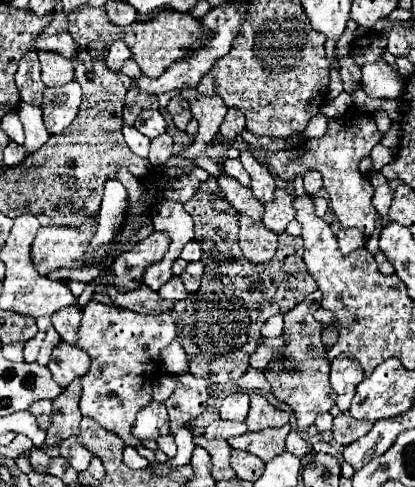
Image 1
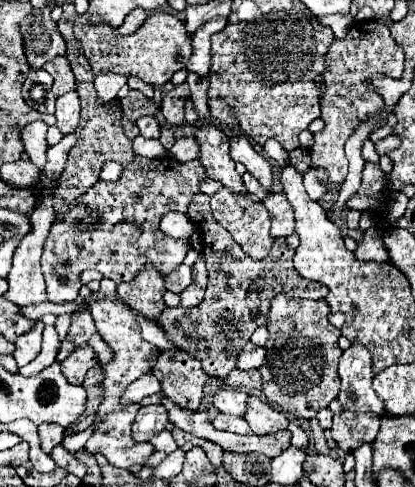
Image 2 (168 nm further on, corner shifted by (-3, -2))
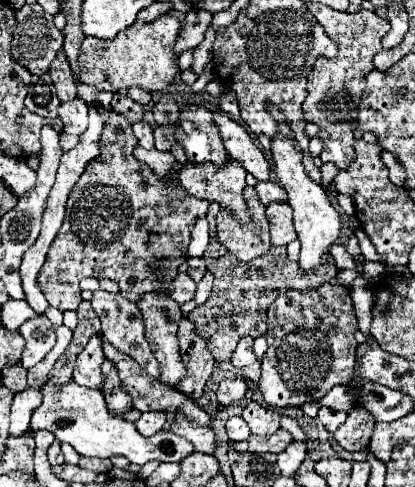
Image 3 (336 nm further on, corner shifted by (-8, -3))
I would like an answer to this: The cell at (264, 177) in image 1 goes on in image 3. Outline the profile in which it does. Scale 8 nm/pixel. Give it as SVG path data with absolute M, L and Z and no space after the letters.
M214 112L214 122L230 158L238 160L256 180L270 180L270 164L260 148L252 142L248 130L222 112Z

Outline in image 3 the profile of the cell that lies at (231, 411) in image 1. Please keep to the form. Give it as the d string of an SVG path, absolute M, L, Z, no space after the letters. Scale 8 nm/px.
M224 378L220 382L220 386L218 386L218 392L216 392L218 402L226 404L226 406L232 406L232 404L236 404L244 396L246 388L248 386L246 386L244 378Z

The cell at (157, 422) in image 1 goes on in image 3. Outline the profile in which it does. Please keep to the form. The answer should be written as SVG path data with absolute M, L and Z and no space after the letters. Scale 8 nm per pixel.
M146 412L136 420L136 430L142 436L154 436L160 432L166 424L166 414L164 412Z

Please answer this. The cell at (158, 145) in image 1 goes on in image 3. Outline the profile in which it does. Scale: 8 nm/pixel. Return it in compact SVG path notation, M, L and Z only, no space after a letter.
M158 126L154 130L154 140L156 140L156 150L160 152L168 152L174 144L176 144L176 138L174 138L174 132L176 132L176 126Z

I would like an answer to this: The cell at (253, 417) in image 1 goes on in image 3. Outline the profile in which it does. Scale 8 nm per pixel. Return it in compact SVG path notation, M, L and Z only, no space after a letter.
M250 402L244 408L242 418L248 422L250 432L256 436L270 436L280 428L280 414L272 408L260 406L258 402Z

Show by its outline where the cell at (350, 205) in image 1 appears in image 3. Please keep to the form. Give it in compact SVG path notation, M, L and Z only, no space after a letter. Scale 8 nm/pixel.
M306 4L308 10L314 14L318 24L324 28L324 32L336 42L338 54L334 58L320 56L314 68L308 72L308 84L306 84L306 100L302 104L304 120L314 122L318 130L318 138L322 140L322 162L332 162L340 170L348 168L354 156L354 128L358 122L358 106L364 92L364 78L374 68L372 60L382 50L380 40L390 30L390 22L386 18L380 18L376 12L360 10L356 14L348 12L336 12L332 8L326 8L322 4Z

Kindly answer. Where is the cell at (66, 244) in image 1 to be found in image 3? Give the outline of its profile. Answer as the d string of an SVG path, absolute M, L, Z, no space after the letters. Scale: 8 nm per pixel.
M100 108L100 114L106 114L104 130L98 142L100 156L96 160L90 160L88 168L72 188L64 224L58 236L54 238L48 258L38 276L38 284L48 304L58 308L60 312L78 310L82 300L78 284L82 278L88 276L90 278L102 276L118 282L120 294L130 302L138 302L142 300L144 294L154 292L156 280L152 280L152 276L156 276L156 272L152 272L152 268L146 268L146 264L152 264L152 260L160 260L160 256L186 256L190 242L190 228L196 222L196 218L206 216L208 210L208 202L188 196L184 188L180 188L180 182L176 180L182 168L180 164L174 164L174 170L168 174L168 180L160 180L144 162L136 160L134 156L138 140L132 136L132 124L128 124L124 116L116 116L116 112L106 108Z

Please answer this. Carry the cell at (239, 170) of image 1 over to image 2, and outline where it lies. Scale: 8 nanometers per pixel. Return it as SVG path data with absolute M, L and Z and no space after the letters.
M245 173L241 179L243 179L245 187L247 187L247 193L249 193L249 195L253 195L253 197L255 197L255 201L261 201L263 197L267 197L267 195L269 195L269 191L265 191L265 189L259 185L259 181L257 181L257 179L253 179L249 173Z

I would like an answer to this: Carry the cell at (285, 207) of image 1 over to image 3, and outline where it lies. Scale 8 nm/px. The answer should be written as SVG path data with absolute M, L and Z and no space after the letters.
M268 204L266 216L270 220L270 236L274 246L286 246L296 240L296 232L292 228L292 208L288 208L288 204Z

